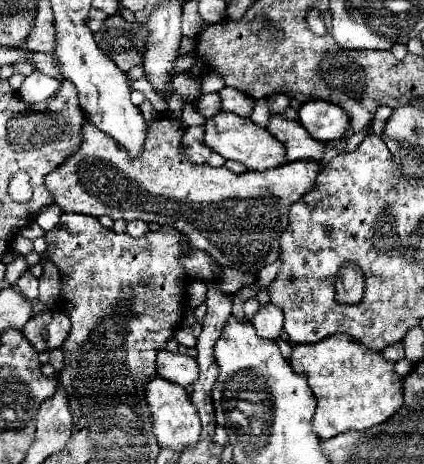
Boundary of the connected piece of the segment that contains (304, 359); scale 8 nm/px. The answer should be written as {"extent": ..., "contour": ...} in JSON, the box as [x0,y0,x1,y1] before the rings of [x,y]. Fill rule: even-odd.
{"extent":[290,334,404,440],"contour":[[[344,334],[328,336],[316,344],[296,344],[290,366],[296,374],[306,376],[316,398],[312,428],[322,440],[346,430],[368,430],[402,408],[404,386],[394,370],[394,362],[384,360],[380,352],[372,352]]]}

